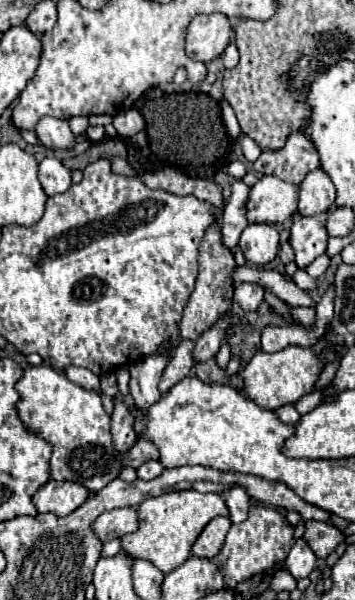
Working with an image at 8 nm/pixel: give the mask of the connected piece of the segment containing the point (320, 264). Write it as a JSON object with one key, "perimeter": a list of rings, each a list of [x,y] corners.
{"perimeter":[[[324,253],[324,255],[320,255],[318,259],[314,259],[314,261],[306,267],[306,273],[308,273],[310,277],[318,279],[318,277],[320,277],[320,275],[324,275],[324,271],[328,269],[328,263],[330,263],[330,259],[328,259],[328,255]]]}

